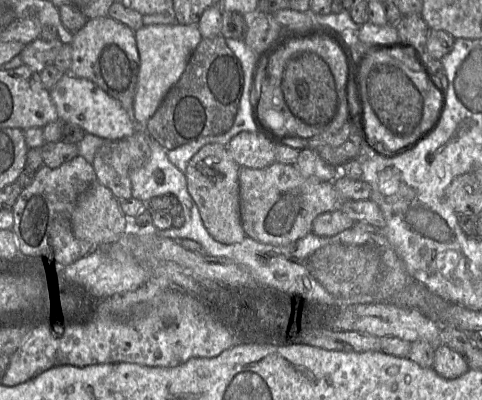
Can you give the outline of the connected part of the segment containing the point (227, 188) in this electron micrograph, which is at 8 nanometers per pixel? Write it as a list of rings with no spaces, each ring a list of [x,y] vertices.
[[[212,143],[200,148],[184,171],[187,190],[198,207],[206,230],[214,240],[224,245],[240,243],[246,237],[239,210],[239,169],[226,146]]]

